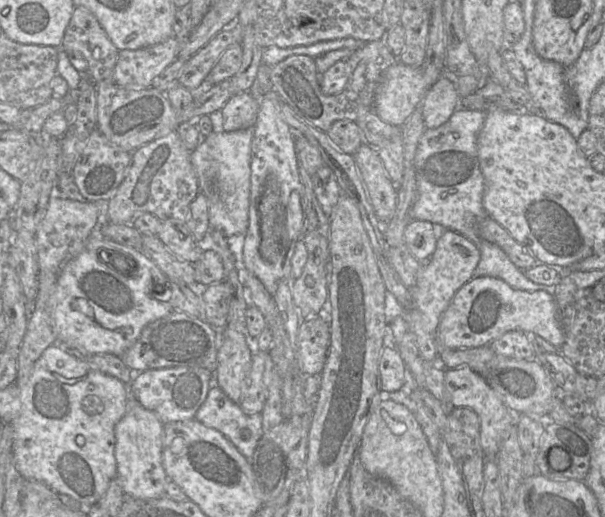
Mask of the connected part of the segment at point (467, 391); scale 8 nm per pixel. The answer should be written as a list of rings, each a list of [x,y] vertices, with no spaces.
[[[468,366],[445,370],[445,387],[453,407],[474,410],[480,419],[480,441],[486,458],[496,458],[508,430],[519,423],[516,410],[510,410],[486,380]]]

